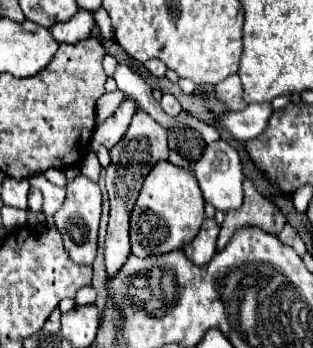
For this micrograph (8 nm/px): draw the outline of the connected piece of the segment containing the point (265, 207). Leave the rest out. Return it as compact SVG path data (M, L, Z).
M249 179L243 181L243 193L245 197L241 209L231 211L231 215L225 215L217 239L217 251L221 251L231 241L235 231L243 227L259 227L271 235L279 235L281 229L285 227L285 217L271 201L267 201L261 193L257 193L257 189Z

